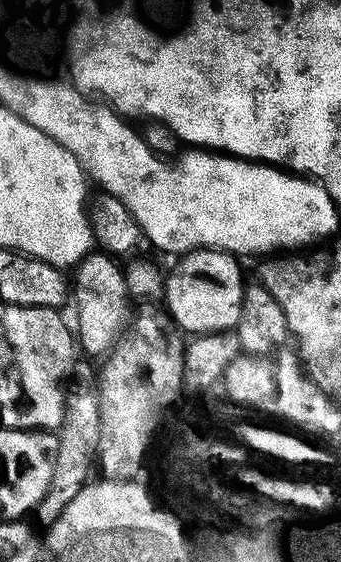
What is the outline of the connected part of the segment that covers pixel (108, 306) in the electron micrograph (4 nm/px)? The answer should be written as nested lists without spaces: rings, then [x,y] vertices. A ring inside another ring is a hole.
[[[92,251],[87,258],[81,259],[75,269],[75,301],[77,297],[78,303],[75,331],[79,336],[80,350],[82,347],[89,357],[108,355],[113,350],[113,344],[121,338],[131,315],[131,300],[125,293],[125,273],[122,266],[116,263],[118,262],[112,256],[101,251]]]

